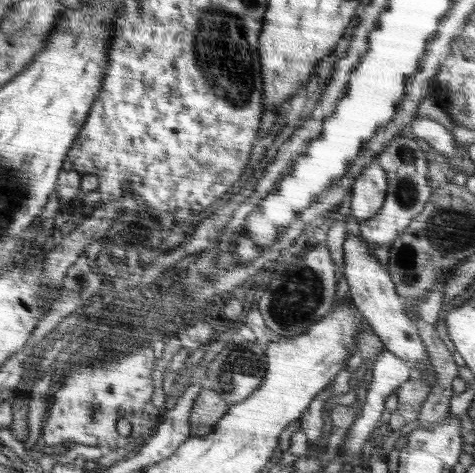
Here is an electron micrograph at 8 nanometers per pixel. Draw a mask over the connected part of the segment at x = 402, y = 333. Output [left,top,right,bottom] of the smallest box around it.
[342,232,438,388]

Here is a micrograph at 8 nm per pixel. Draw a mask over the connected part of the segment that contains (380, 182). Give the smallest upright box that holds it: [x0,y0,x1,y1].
[348,162,387,222]

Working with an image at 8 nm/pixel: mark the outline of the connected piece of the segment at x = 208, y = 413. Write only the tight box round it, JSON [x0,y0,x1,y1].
[190,388,230,437]

